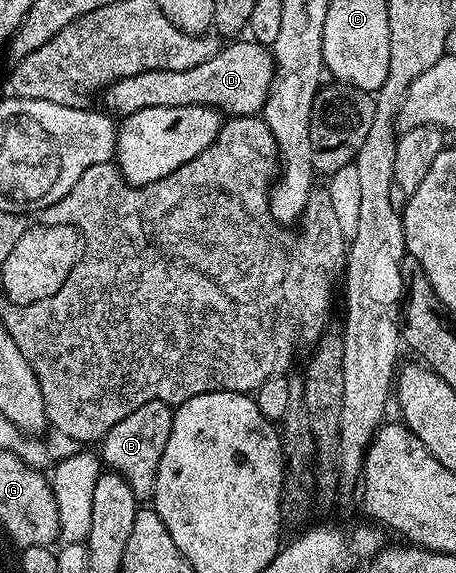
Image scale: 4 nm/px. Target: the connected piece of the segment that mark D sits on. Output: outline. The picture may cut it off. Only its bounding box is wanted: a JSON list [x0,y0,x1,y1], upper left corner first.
[102,39,275,118]

